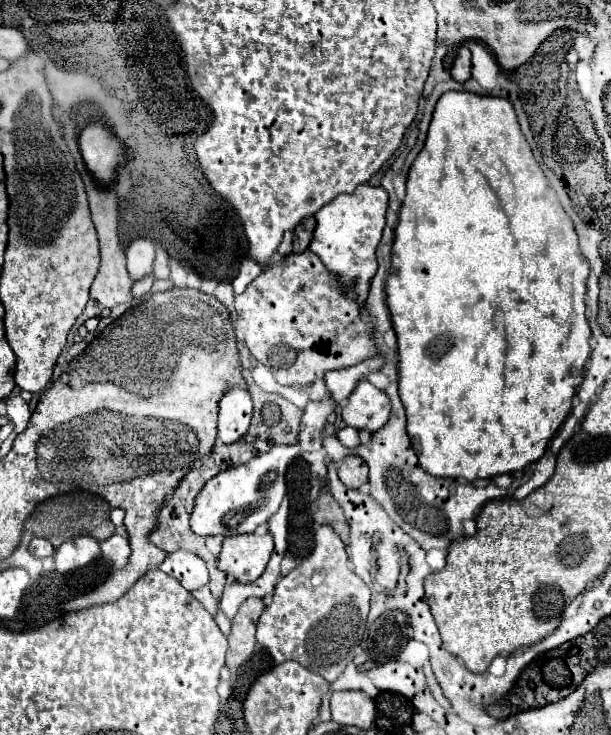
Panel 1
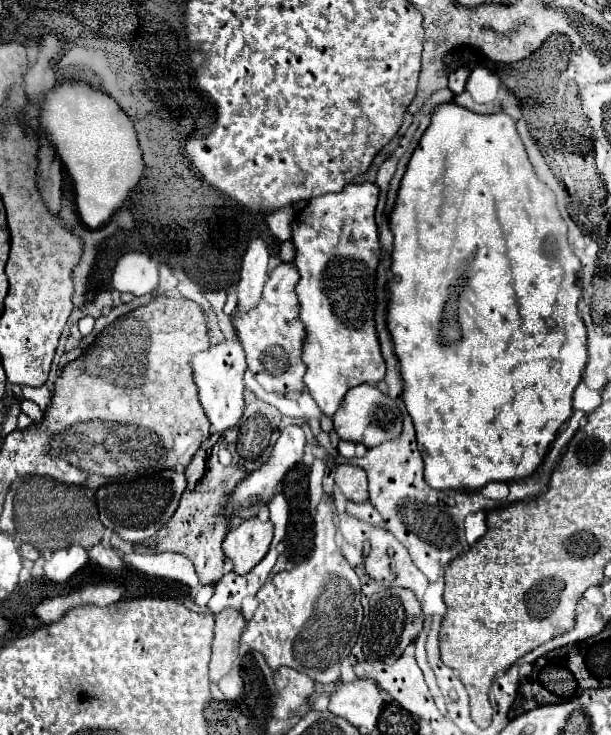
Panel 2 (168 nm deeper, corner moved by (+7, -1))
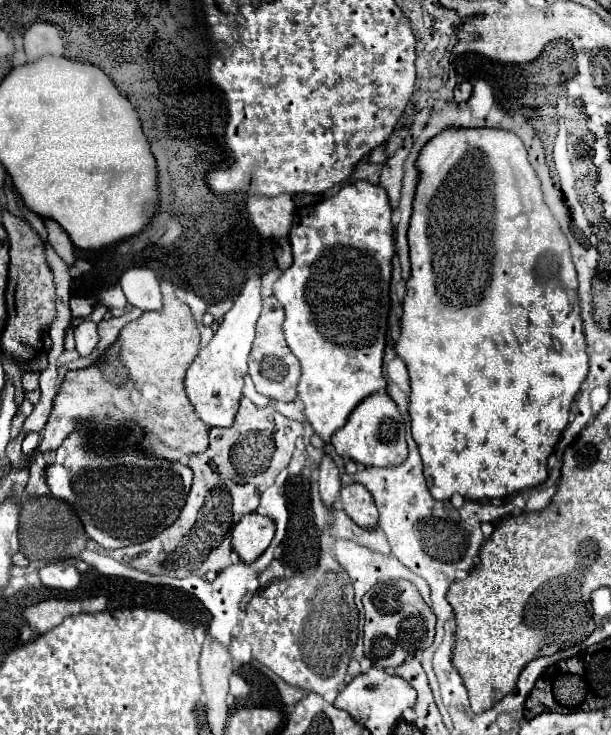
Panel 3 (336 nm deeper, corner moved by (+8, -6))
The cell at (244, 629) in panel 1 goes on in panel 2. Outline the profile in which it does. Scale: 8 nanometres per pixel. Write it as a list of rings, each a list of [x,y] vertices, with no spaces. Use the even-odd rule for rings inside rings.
[[[225,608],[223,612],[215,614],[215,640],[209,662],[211,682],[219,682],[231,670],[235,658],[239,656],[239,638],[245,630],[245,624],[243,612],[235,608]]]

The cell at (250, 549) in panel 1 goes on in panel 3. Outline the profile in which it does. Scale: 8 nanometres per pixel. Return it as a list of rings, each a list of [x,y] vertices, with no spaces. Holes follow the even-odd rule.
[[[248,513],[232,529],[232,547],[246,563],[258,559],[274,537],[274,521],[270,517]]]

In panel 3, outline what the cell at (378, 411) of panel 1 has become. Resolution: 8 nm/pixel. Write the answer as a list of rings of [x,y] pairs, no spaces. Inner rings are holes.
[[[376,393],[364,399],[364,403],[360,403],[360,407],[352,411],[348,423],[340,431],[336,431],[332,445],[340,457],[348,457],[356,463],[362,463],[364,467],[394,467],[404,463],[404,459],[408,457],[404,419],[396,403],[386,393]]]

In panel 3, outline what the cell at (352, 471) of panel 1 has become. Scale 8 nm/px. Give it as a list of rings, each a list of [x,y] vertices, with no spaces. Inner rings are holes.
[[[352,483],[352,485],[344,487],[340,493],[340,501],[342,501],[342,509],[348,513],[348,517],[356,525],[360,525],[362,529],[368,529],[368,531],[376,529],[378,511],[376,511],[370,491],[364,485]]]

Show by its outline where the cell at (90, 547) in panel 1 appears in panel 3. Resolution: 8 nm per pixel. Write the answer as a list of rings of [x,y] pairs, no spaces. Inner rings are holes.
[[[66,561],[46,563],[38,569],[38,575],[40,575],[42,585],[52,587],[52,589],[72,591],[80,583],[80,573],[76,571],[76,567],[72,563],[66,563]]]

